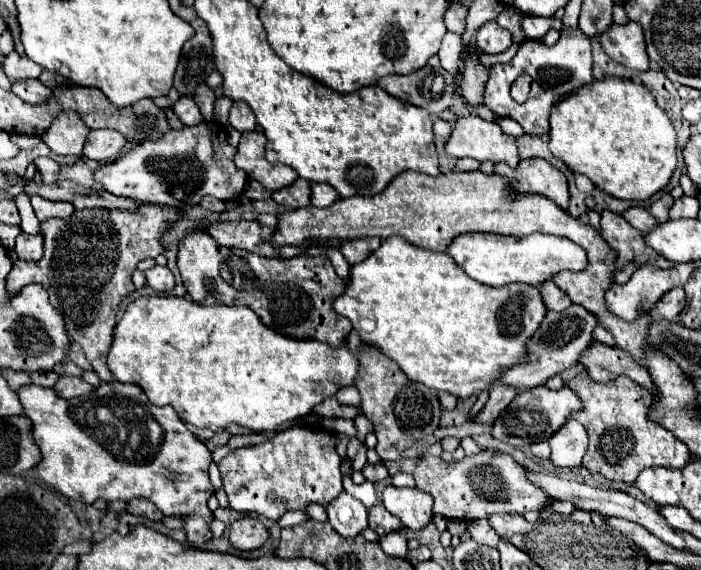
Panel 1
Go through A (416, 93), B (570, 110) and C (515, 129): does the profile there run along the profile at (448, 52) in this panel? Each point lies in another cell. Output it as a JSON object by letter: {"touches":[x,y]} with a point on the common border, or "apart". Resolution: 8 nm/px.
{"A":{"touches":[447,71]},"B":"apart","C":"apart"}

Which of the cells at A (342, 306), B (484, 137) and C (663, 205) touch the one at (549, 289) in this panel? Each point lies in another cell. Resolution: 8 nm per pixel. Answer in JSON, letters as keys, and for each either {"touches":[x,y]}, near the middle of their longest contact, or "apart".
{"A":{"touches":[542,298]},"B":"apart","C":"apart"}

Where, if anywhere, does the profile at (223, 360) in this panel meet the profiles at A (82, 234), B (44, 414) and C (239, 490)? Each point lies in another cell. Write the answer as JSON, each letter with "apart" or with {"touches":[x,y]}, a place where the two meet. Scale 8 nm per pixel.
{"A":{"touches":[108,352]},"B":{"touches":[148,398]},"C":{"touches":[287,425]}}

